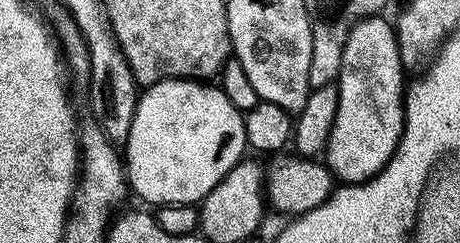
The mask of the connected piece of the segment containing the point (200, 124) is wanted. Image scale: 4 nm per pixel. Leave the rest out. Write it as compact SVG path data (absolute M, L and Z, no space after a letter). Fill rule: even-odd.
M169 78L141 91L135 119L124 149L124 165L128 186L146 202L158 206L188 206L201 203L216 184L237 162L243 161L247 153L246 133L242 123L244 114L228 100L228 96L217 85L202 80Z

